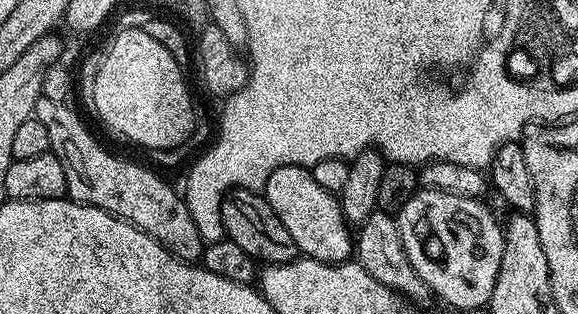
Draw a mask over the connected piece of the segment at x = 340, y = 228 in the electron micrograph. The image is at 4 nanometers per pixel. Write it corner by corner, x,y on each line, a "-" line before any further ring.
293,164
272,170
264,195
272,210
276,210
276,218
280,218
288,234
292,234
295,249
303,257
325,264
344,264
355,255
356,236
344,218
341,199
335,193
324,190
310,168

